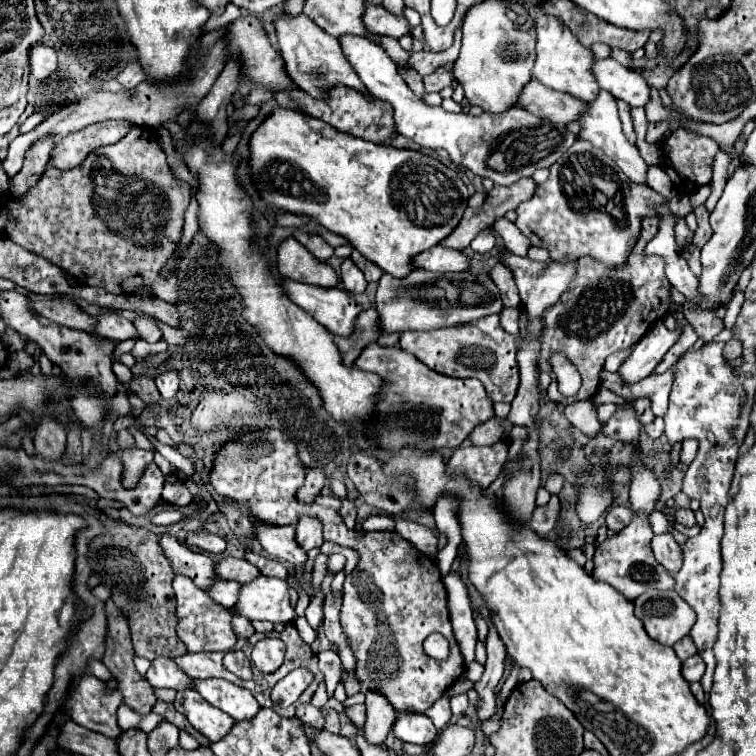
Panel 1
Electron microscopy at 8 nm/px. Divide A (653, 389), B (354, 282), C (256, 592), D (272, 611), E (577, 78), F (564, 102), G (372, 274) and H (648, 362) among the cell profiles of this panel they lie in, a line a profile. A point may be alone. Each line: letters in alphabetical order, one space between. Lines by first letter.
A
B
C D
E
F
G
H

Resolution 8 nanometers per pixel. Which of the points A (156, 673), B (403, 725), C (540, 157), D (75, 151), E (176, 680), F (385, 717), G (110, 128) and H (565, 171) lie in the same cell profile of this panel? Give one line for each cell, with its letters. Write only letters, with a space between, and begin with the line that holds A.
A E
B
C
D G
F
H

